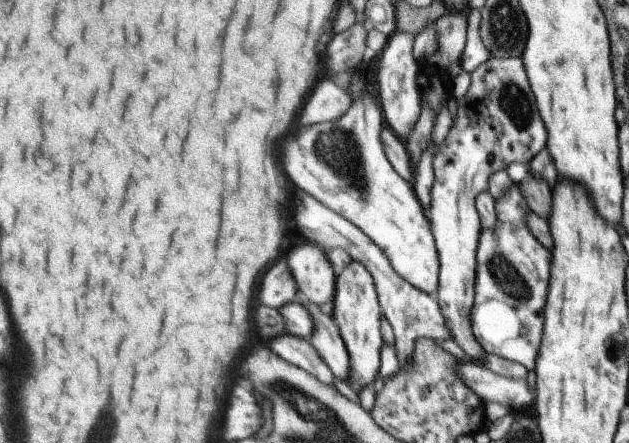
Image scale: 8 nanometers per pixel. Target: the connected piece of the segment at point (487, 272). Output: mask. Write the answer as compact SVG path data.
M513 184L495 206L495 228L492 232L482 229L478 238L472 331L487 353L533 370L543 334L541 312L545 308L551 254L526 227L527 204L518 184Z

